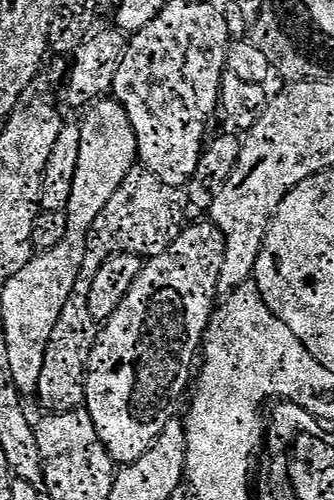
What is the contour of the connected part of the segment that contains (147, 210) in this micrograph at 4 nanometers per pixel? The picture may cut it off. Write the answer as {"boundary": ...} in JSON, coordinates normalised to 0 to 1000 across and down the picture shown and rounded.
{"boundary":[[[437,342],[380,346],[350,382],[338,382],[326,406],[308,416],[302,456],[293,460],[299,478],[332,482],[335,500],[404,506],[425,518],[461,514],[509,484],[527,456],[524,402],[512,390],[518,378],[488,366],[470,350]]]}

